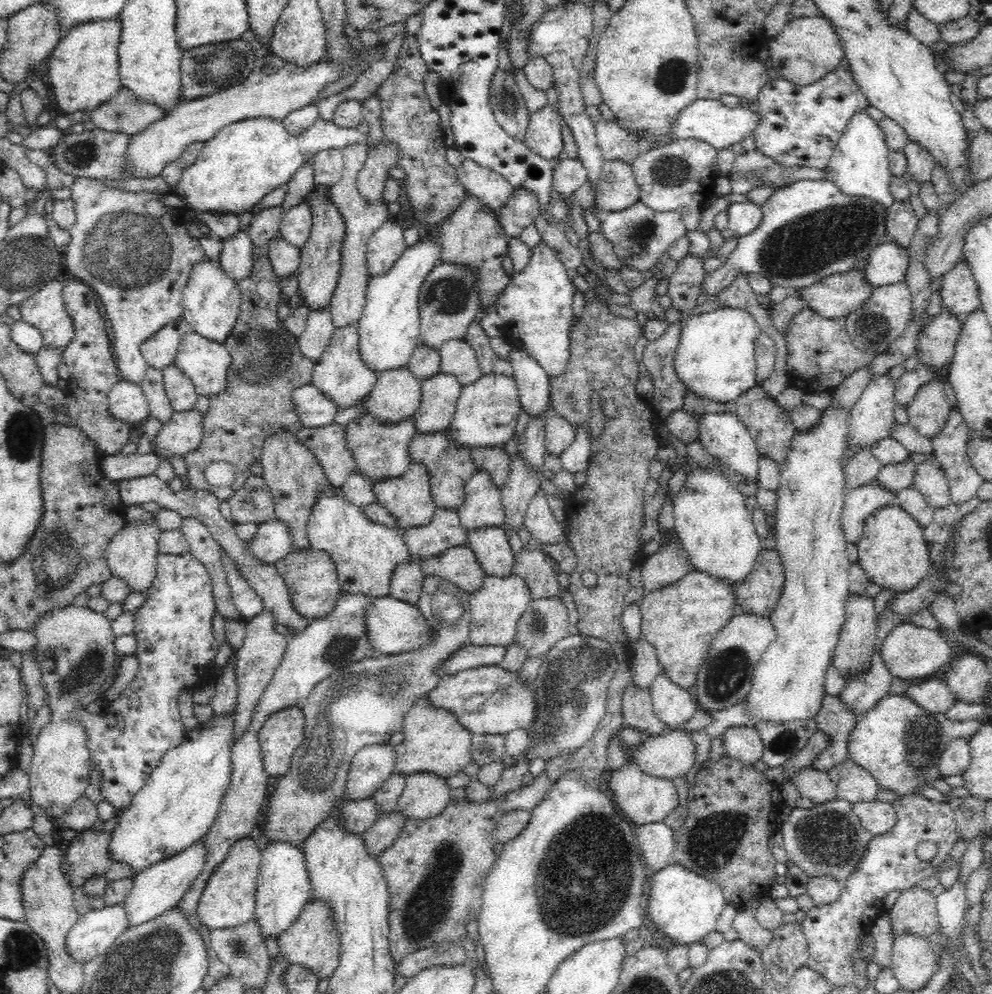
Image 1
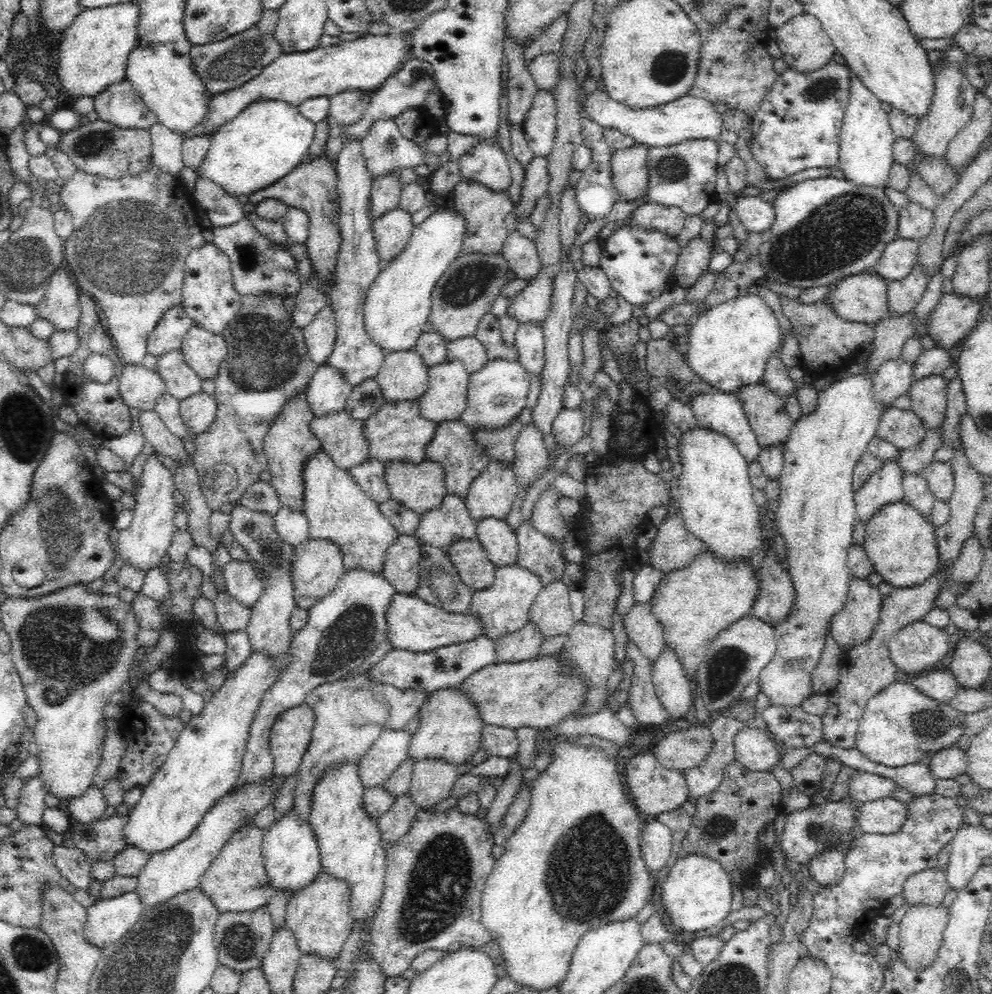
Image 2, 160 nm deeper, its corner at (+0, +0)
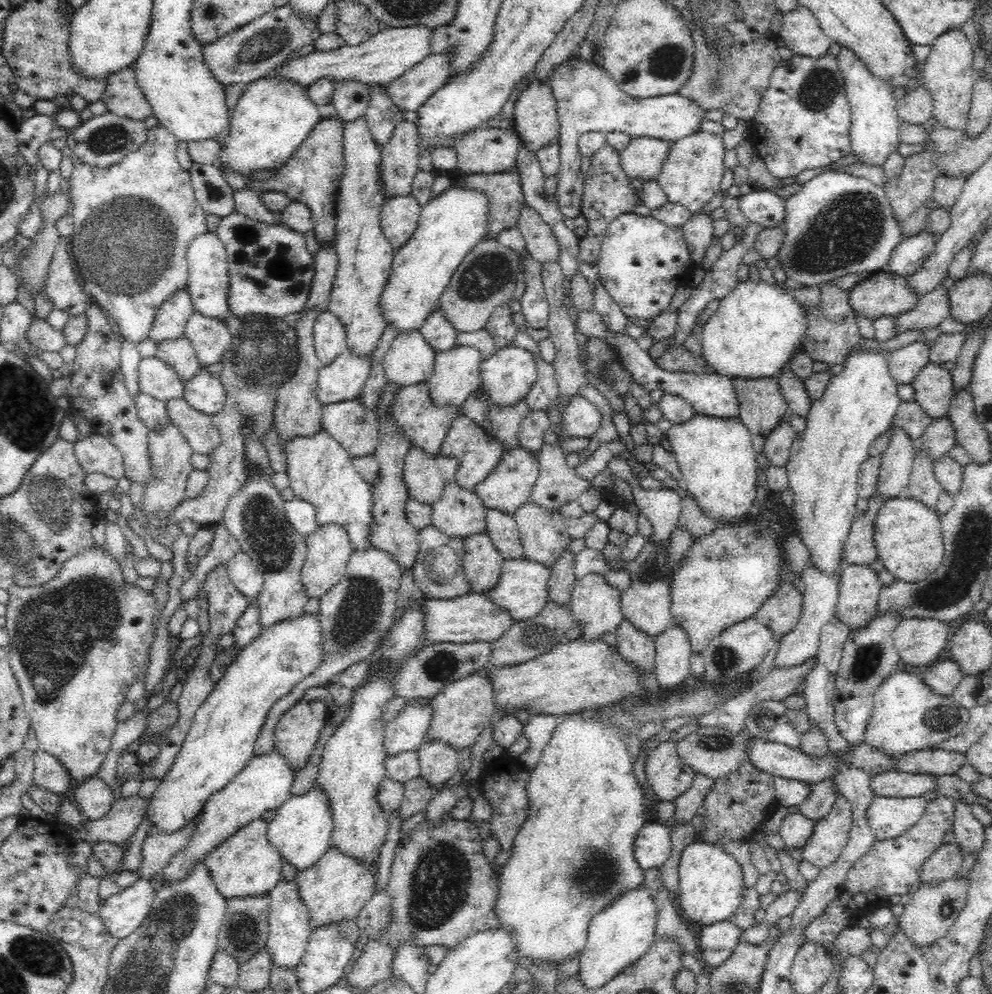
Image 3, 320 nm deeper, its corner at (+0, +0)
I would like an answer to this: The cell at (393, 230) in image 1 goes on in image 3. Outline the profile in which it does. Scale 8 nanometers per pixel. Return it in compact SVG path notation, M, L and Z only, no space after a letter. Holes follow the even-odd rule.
M412 193L406 196L386 197L381 207L380 227L388 239L388 243L394 247L394 251L398 251L404 244L410 241L418 228L422 204L418 203L416 197Z

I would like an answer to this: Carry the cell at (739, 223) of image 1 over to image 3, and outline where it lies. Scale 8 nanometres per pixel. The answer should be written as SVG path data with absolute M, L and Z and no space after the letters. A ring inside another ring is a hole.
M765 188L740 195L740 209L749 222L764 229L779 226L786 216L785 200L776 192Z

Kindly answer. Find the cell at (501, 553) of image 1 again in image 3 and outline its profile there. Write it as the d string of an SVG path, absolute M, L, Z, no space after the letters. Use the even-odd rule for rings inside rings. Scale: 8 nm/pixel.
M495 508L486 511L486 530L500 554L505 558L523 556L523 542L516 519Z

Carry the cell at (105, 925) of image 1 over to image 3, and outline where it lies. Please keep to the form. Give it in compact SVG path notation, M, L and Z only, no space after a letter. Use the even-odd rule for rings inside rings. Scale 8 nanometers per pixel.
M139 878L128 888L103 900L100 918L108 932L116 938L132 934L148 916L156 887L147 878Z

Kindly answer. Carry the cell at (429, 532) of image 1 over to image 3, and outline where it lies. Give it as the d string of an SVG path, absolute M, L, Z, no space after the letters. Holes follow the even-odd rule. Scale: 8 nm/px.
M456 480L448 482L431 509L432 524L444 534L465 538L486 530L487 508L473 489L462 489Z

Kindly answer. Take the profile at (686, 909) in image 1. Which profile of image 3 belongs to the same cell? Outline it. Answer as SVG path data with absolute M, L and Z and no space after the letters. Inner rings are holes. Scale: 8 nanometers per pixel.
M698 838L682 851L679 862L679 893L676 904L680 904L683 918L698 922L704 927L722 922L738 910L743 899L744 873L736 859L716 842Z

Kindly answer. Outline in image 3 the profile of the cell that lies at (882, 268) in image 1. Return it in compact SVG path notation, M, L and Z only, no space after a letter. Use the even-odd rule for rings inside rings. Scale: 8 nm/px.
M922 232L902 240L890 257L890 271L906 278L920 270L929 254L936 250L938 235Z

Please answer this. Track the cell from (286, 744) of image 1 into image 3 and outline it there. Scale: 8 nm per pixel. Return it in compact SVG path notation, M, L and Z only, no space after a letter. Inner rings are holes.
M301 699L288 710L275 730L275 748L296 770L306 766L328 720L326 701Z

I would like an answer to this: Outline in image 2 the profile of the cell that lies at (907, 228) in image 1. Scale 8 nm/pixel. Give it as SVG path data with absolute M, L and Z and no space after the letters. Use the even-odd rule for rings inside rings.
M910 202L904 210L900 209L898 237L920 241L928 238L934 228L934 210L924 209L920 204Z

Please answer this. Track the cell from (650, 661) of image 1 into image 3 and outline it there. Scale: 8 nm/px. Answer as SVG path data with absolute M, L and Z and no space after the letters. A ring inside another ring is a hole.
M669 536L662 542L651 540L650 537L638 555L624 566L624 569L628 571L630 583L621 596L620 608L623 618L632 622L636 628L652 638L664 632L666 626L674 622L670 610L670 583L673 570L678 566L678 562L675 560L671 562L667 559L667 548L670 542Z

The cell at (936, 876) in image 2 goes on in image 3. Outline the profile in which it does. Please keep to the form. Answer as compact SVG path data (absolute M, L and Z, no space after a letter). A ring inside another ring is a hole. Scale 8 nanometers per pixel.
M956 841L942 842L924 861L919 874L920 880L922 883L930 884L940 884L944 880L950 880L960 870L963 860L963 850Z

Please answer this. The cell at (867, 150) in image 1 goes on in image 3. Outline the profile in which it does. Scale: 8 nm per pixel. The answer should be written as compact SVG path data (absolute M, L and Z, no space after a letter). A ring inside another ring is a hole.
M840 46L837 63L845 80L845 91L851 108L850 140L853 154L864 164L883 164L888 154L899 147L900 120L896 110L896 97L892 86L879 76L872 74L864 61L847 46Z

